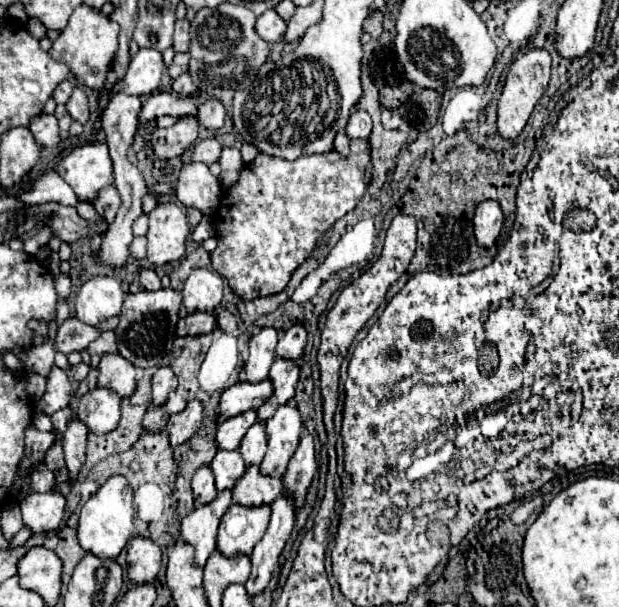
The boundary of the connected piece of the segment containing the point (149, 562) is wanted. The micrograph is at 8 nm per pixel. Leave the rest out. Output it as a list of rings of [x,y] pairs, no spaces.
[[[133,538],[127,546],[127,578],[133,584],[153,582],[161,568],[161,548],[149,538]]]

